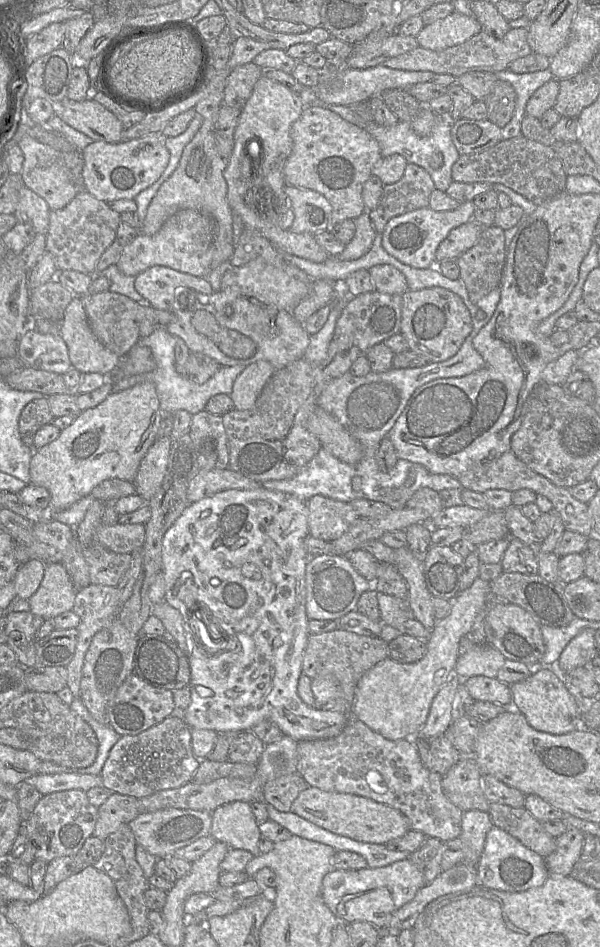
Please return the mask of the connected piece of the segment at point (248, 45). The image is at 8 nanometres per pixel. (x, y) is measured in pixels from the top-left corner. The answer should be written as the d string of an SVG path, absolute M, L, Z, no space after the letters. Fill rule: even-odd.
M248 37L236 38L232 44L232 51L227 66L222 71L213 72L203 88L203 99L194 107L202 117L202 123L192 140L184 147L180 161L170 177L160 186L151 200L142 233L153 235L160 230L165 221L181 209L196 209L207 213L215 223L213 255L210 269L213 270L224 262L229 262L235 248L235 235L233 231L234 214L227 201L227 183L223 176L226 161L217 150L214 137L214 124L220 106L223 104L223 92L229 73L237 66L252 62L262 51L269 49L269 44Z

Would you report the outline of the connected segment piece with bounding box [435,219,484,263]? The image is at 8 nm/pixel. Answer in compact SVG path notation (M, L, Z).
M473 219L452 229L437 248L435 262L439 263L444 260L456 261L460 255L478 241L483 229L484 227Z

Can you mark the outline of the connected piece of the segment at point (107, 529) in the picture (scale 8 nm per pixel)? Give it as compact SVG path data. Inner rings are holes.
M116 524L97 528L100 543L108 550L119 554L132 554L141 549L145 542L146 527L144 524Z

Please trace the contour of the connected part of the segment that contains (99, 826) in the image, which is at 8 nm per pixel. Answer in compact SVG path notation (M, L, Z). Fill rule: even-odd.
M113 793L98 807L98 817L92 836L103 842L122 825L134 820L138 812L138 799Z

